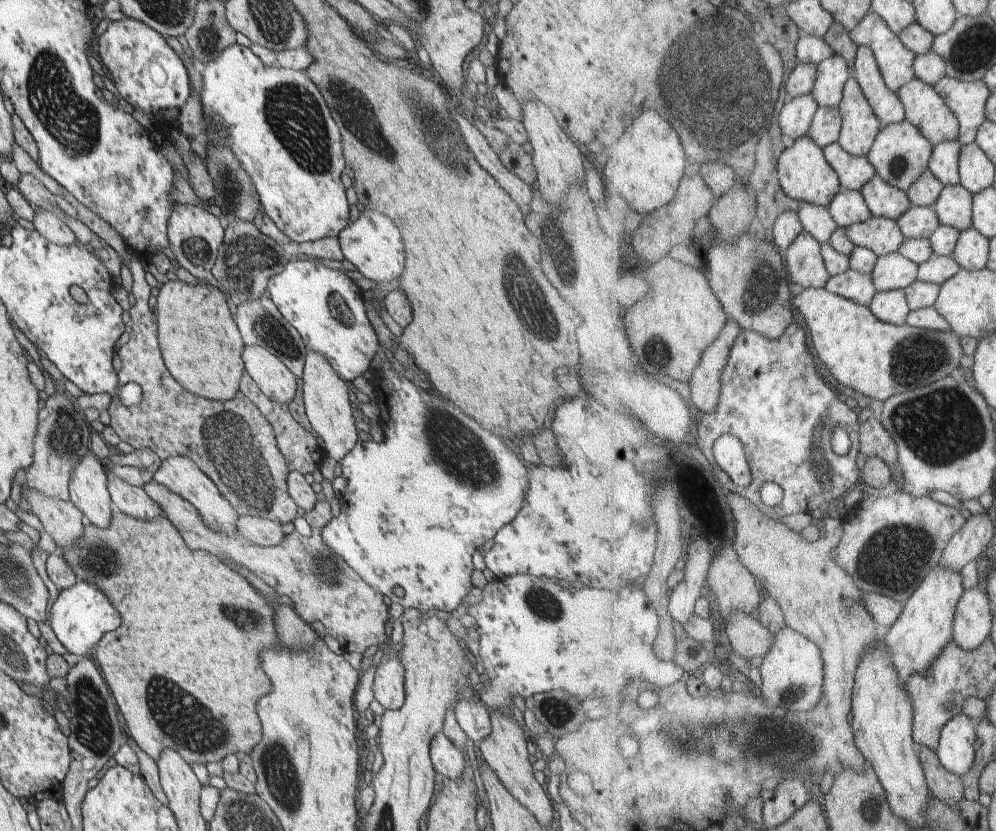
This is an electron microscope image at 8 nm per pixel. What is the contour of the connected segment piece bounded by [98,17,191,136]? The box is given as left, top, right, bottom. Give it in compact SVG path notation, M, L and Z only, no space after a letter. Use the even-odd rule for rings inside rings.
M122 18L110 22L107 30L100 36L98 54L104 66L110 70L122 98L135 110L144 110L146 114L153 115L156 130L171 136L172 126L158 112L182 108L190 96L191 84L185 64L165 37L140 20Z

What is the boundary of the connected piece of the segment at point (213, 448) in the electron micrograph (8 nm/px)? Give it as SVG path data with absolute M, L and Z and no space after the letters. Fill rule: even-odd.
M66 192L63 196L78 211L78 218L116 250L122 264L128 265L133 274L132 294L136 304L129 309L133 327L130 339L117 352L122 361L122 368L117 373L121 385L140 385L143 401L128 408L118 397L112 397L109 406L111 427L120 440L130 436L144 438L140 440L140 446L132 448L148 448L163 461L175 456L193 460L240 516L270 518L281 525L293 522L301 511L287 489L289 470L278 448L273 426L240 390L230 400L212 400L188 392L174 380L161 355L157 316L148 305L151 287L144 277L145 266L142 266L140 258L132 258L132 254L128 254L123 238L109 222L94 214L72 194Z

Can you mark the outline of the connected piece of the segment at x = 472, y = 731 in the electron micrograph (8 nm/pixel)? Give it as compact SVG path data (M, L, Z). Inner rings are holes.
M477 697L455 705L456 721L466 733L469 743L481 742L491 734L489 709Z

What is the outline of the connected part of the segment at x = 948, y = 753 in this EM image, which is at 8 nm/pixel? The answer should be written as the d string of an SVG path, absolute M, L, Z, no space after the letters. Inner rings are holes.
M964 712L953 718L945 727L941 738L939 755L942 762L952 771L959 775L970 772L970 769L976 764L976 756L978 756L978 748L976 742L979 740L979 730L977 722Z

